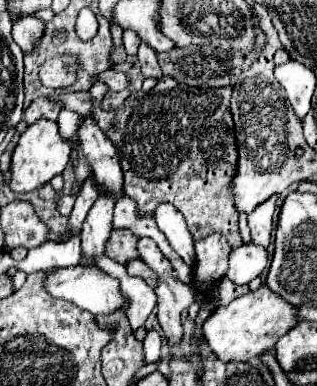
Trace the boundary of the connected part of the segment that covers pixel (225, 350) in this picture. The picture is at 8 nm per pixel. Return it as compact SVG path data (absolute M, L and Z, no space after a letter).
M262 285L258 291L250 291L226 307L218 307L202 323L202 339L220 361L248 361L270 351L276 341L296 325L296 311L294 305L288 305L282 297Z

